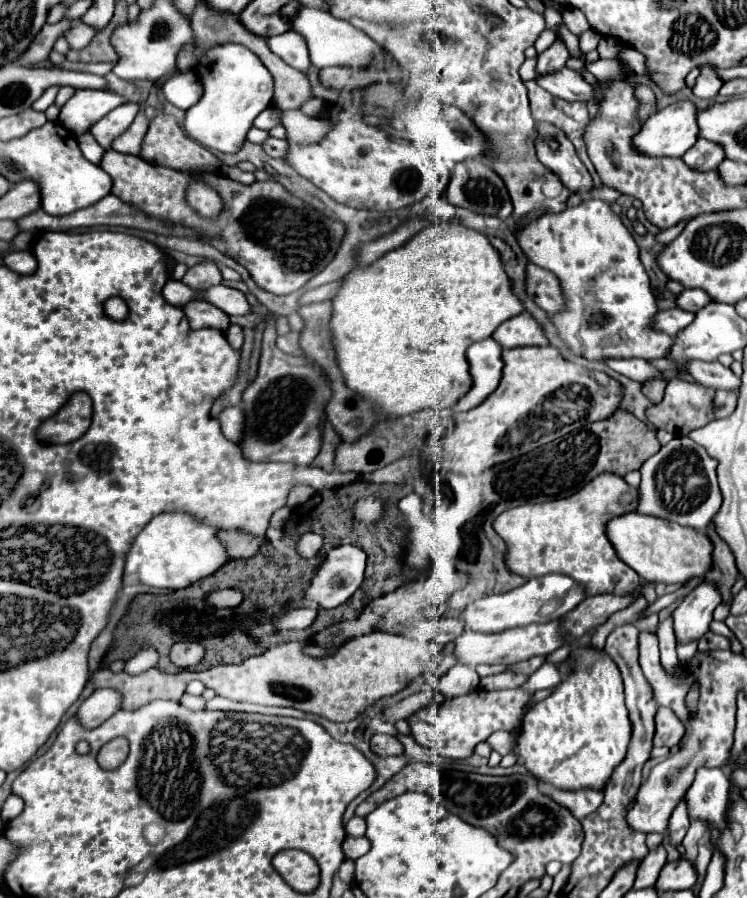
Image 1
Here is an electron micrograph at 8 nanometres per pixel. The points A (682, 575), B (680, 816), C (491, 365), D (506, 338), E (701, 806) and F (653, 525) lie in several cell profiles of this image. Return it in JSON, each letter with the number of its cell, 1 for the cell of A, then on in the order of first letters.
{"A":1,"B":2,"C":3,"D":4,"E":5,"F":1}

